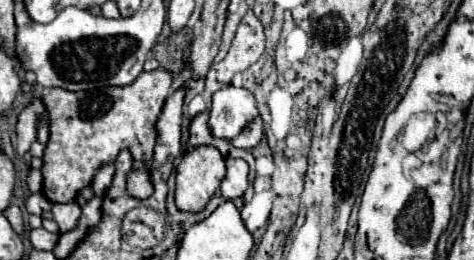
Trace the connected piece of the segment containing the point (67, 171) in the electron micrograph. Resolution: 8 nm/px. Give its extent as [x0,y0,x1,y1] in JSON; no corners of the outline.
[42,69,172,203]

